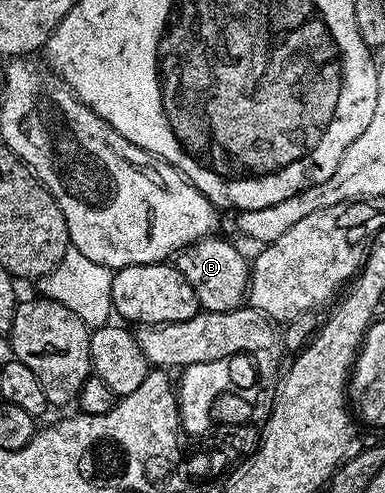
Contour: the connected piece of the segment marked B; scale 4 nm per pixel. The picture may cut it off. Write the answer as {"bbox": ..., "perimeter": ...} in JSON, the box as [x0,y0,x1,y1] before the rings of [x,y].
{"bbox":[175,236,250,312],"perimeter":[[[222,236],[200,238],[199,241],[177,251],[175,265],[178,272],[195,288],[198,307],[202,311],[231,312],[246,305],[249,293],[250,259],[237,246]]]}

